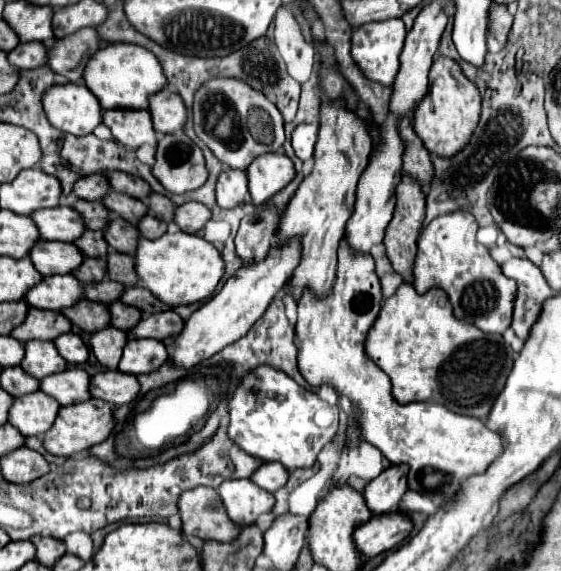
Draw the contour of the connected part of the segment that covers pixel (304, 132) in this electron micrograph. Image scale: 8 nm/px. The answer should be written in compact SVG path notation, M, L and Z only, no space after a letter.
M302 123L292 133L292 147L296 151L296 157L302 161L312 159L314 155L314 143L318 139L318 123Z

